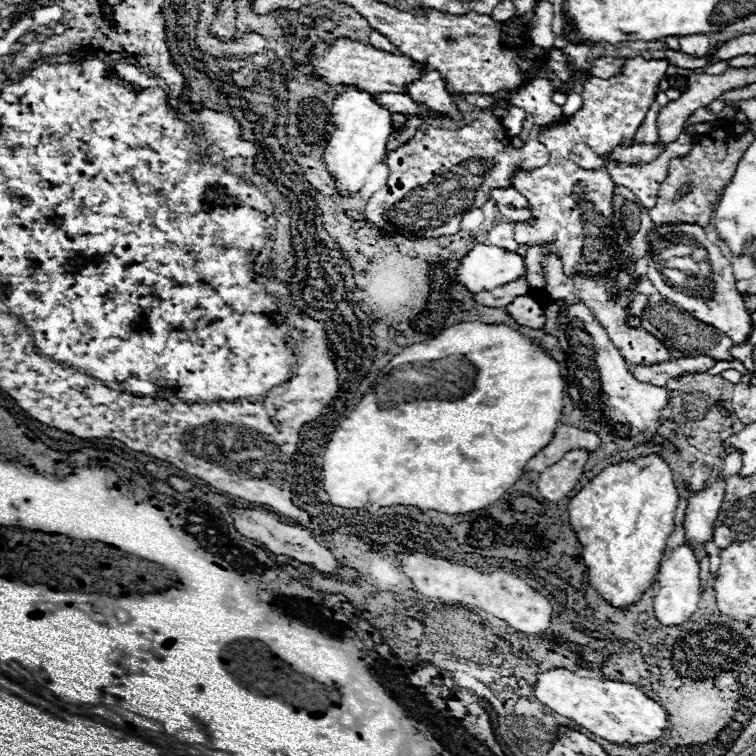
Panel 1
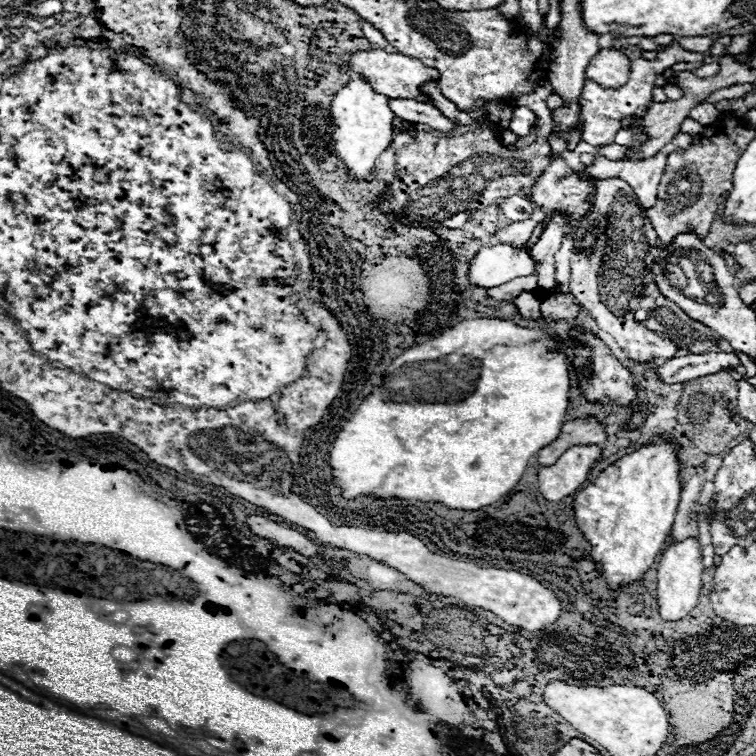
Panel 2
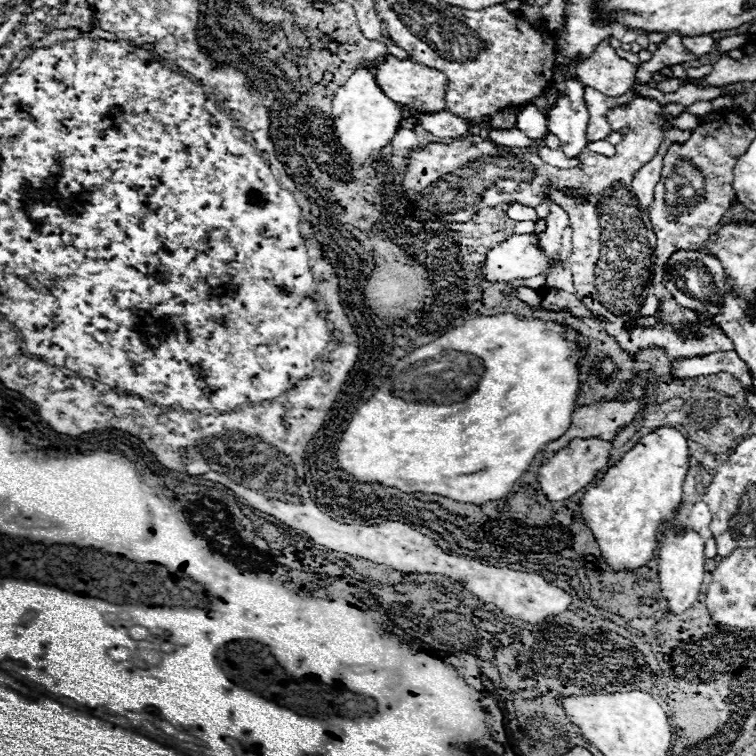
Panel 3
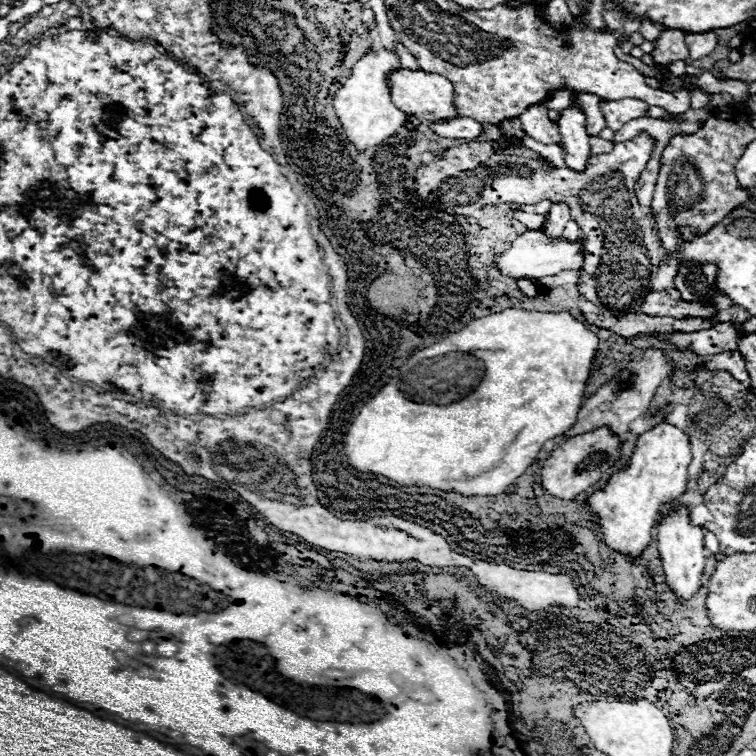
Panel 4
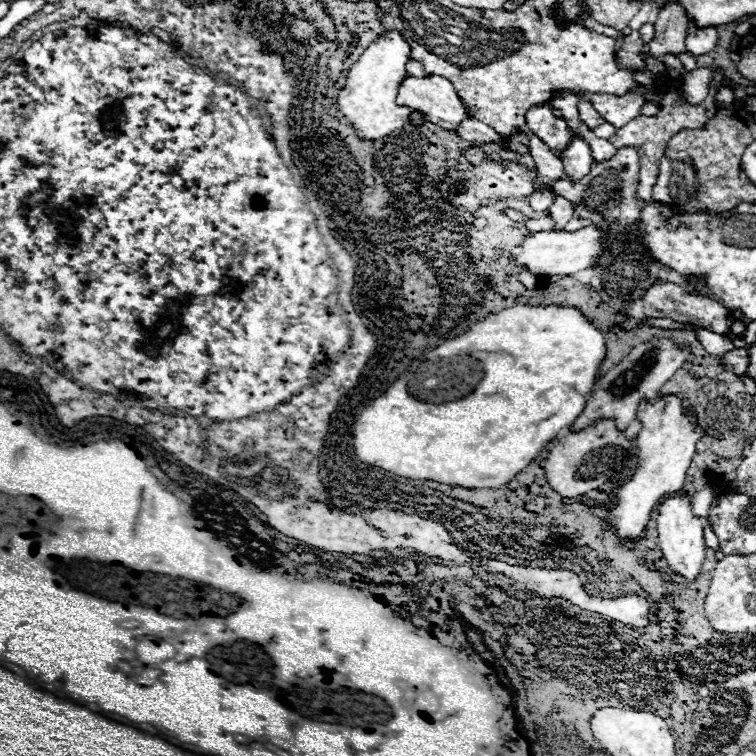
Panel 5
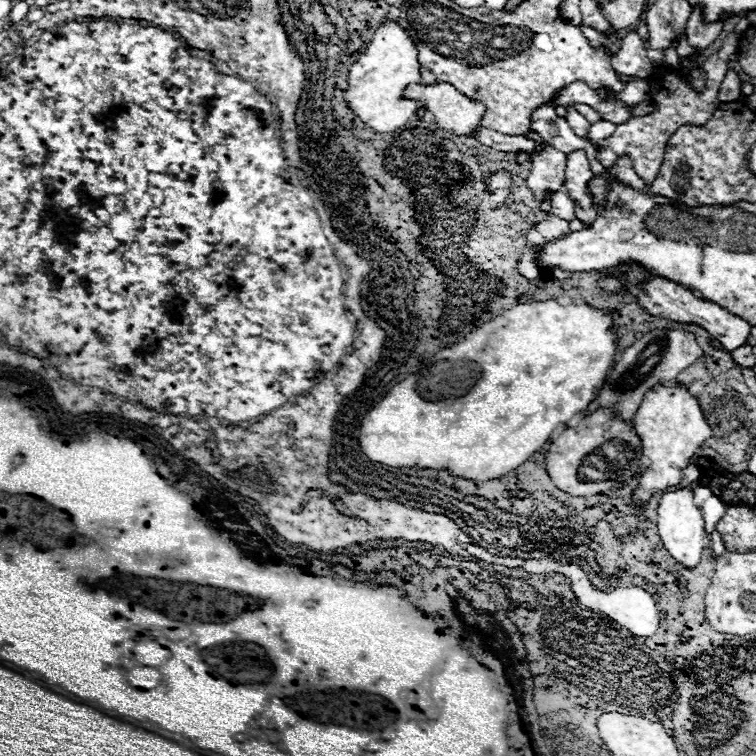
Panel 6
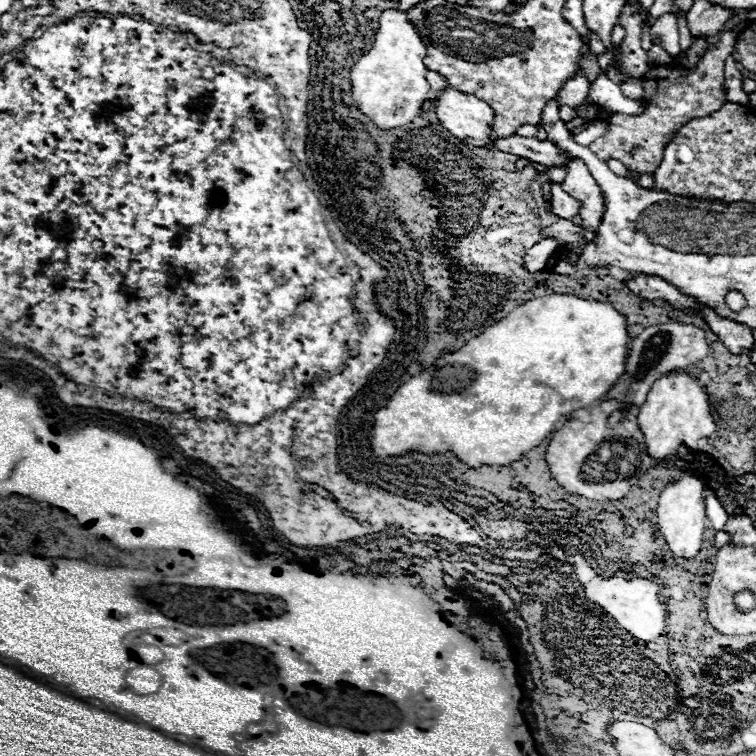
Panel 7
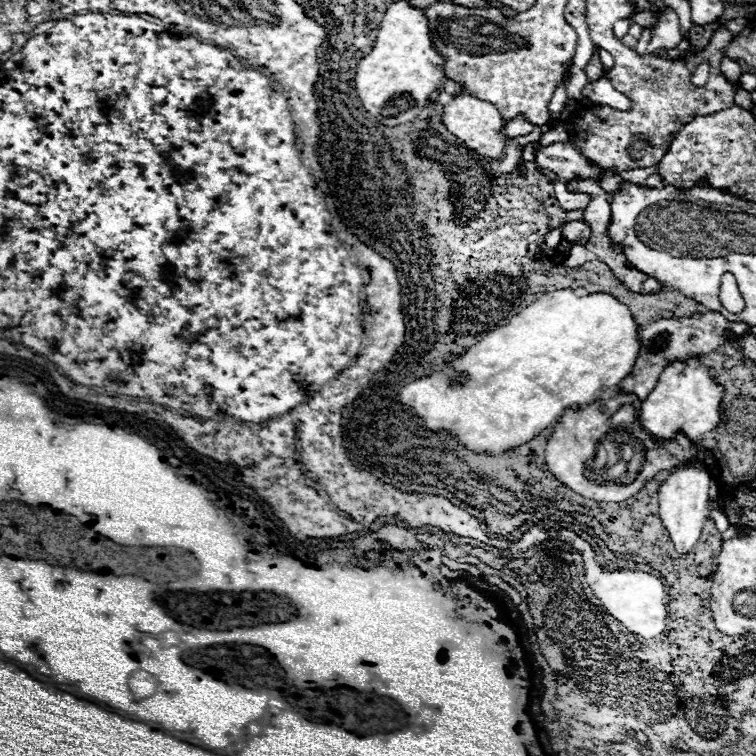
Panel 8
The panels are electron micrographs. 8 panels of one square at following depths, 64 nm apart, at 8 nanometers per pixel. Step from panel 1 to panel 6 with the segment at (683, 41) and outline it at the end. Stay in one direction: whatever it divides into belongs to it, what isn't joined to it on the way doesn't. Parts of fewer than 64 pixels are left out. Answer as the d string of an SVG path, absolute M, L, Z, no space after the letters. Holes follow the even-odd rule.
M698 8L692 10L690 14L690 20L686 24L686 38L688 38L688 44L700 52L700 50L706 50L716 38L718 34L722 32L722 24L726 22L728 18L724 18L722 22L714 22L714 24L704 24L702 22L702 12Z

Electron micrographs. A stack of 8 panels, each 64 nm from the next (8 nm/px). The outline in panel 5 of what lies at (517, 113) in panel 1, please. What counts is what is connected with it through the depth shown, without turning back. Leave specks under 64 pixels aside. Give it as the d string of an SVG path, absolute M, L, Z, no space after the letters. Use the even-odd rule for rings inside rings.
M548 104L532 106L532 110L528 110L526 130L530 134L538 136L550 148L558 148L558 150L564 150L570 140L570 132L568 132L566 122L562 118L554 118L552 108Z

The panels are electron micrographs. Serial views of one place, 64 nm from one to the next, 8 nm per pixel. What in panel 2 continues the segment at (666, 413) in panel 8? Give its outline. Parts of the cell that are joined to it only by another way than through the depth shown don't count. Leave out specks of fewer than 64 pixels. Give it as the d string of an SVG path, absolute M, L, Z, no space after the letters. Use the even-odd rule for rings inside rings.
M662 438L616 460L574 496L576 526L590 542L590 560L600 566L600 578L610 590L640 580L656 562L670 536L680 490L676 452Z

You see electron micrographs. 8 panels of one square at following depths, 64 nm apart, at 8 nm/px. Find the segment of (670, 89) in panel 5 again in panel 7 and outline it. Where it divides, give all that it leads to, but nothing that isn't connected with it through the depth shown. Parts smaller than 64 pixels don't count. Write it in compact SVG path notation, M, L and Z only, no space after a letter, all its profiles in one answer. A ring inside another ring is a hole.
M724 32L716 48L708 50L694 70L654 64L654 68L646 76L642 76L644 114L640 116L614 114L606 118L606 122L610 124L608 132L606 136L590 144L592 152L596 152L600 160L616 158L632 172L654 174L662 162L666 144L672 140L676 130L680 130L680 126L684 126L686 122L694 118L710 116L712 112L720 110L722 104L726 104L724 100L724 62L730 56L730 52L734 50L736 38L738 38L736 32Z

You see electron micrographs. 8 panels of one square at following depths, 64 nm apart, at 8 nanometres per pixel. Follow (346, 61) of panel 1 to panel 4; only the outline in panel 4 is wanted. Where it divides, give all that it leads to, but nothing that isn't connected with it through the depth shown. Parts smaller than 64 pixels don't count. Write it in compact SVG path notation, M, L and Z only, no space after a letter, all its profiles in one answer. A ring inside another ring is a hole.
M398 68L388 74L388 84L390 84L390 96L392 102L404 110L406 114L418 116L422 122L434 122L434 120L448 120L456 118L456 108L452 104L452 82L440 74L434 72L424 72L424 70L408 70L408 68Z

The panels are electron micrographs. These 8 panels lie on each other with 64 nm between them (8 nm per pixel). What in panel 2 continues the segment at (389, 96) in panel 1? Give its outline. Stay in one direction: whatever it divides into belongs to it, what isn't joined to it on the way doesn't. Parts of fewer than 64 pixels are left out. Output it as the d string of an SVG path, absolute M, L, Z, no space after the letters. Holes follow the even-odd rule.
M388 98L388 104L392 106L392 112L406 122L420 122L430 126L432 130L442 130L442 132L450 132L454 128L454 124L430 104L416 102L410 98Z

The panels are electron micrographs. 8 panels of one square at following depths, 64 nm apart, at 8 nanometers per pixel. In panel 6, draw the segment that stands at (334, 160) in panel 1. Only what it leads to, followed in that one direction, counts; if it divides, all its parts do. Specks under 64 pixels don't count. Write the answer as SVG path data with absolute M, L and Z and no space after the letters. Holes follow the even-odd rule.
M386 20L374 34L374 40L366 48L366 52L358 58L356 64L350 68L348 76L348 90L344 92L344 100L348 108L374 132L394 132L402 128L406 122L414 120L416 116L416 102L404 100L402 90L408 84L420 82L420 62L416 54L414 42L408 34L398 26L394 20Z

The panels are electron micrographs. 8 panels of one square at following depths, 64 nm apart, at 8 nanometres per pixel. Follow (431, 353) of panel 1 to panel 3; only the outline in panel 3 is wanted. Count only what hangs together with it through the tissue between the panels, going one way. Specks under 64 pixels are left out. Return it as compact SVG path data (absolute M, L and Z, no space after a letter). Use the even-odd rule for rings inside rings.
M514 314L470 318L438 340L414 348L392 366L388 388L378 388L348 422L336 448L336 462L356 484L376 482L406 494L438 494L464 504L500 500L544 444L568 430L582 350L576 332L554 322L522 320Z

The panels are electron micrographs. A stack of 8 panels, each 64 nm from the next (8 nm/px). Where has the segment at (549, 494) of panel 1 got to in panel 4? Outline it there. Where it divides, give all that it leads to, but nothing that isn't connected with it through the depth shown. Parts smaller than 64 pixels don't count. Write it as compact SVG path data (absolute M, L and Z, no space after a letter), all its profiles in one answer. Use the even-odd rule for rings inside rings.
M598 428L594 432L588 434L580 434L580 436L572 436L568 438L568 442L560 444L556 450L550 452L550 456L544 460L542 464L542 486L556 498L560 500L572 500L576 498L580 492L584 492L590 484L598 482L602 478L602 474L606 472L612 474L616 472L616 460L620 456L620 438L612 436L608 428Z

